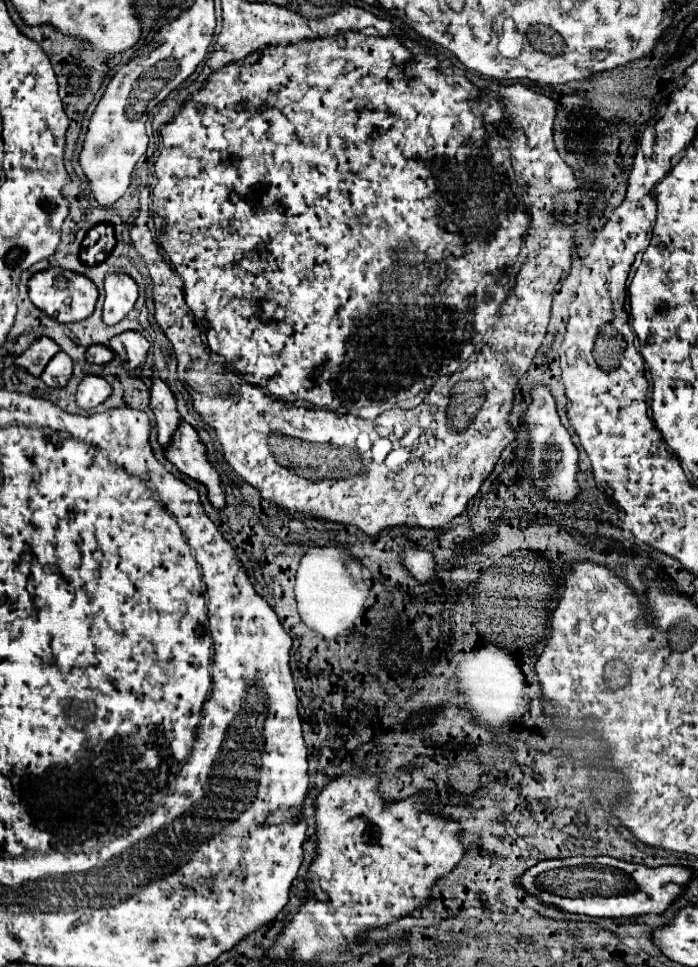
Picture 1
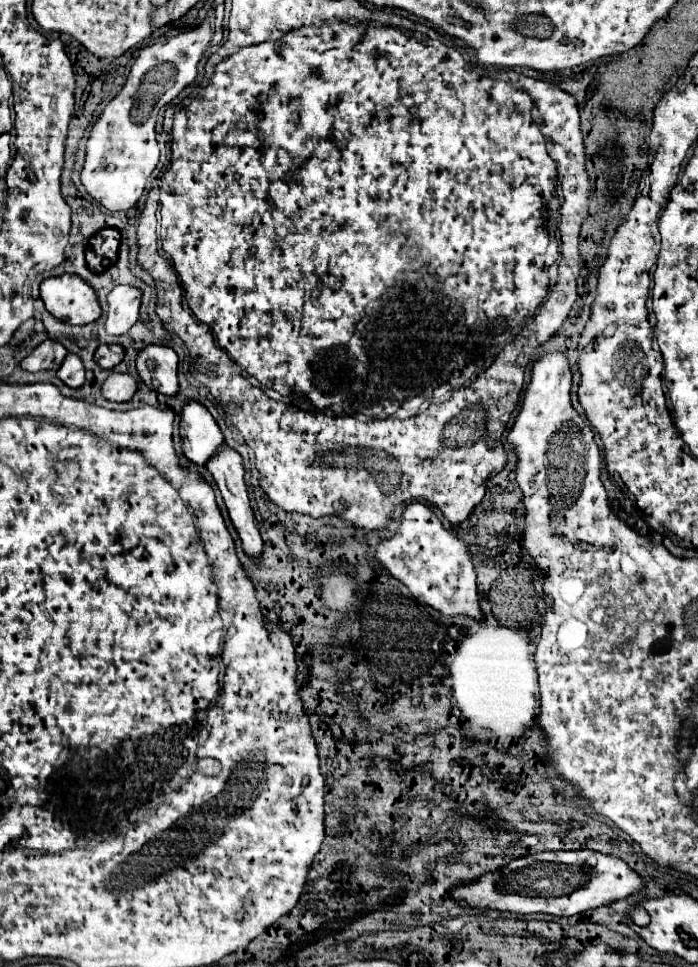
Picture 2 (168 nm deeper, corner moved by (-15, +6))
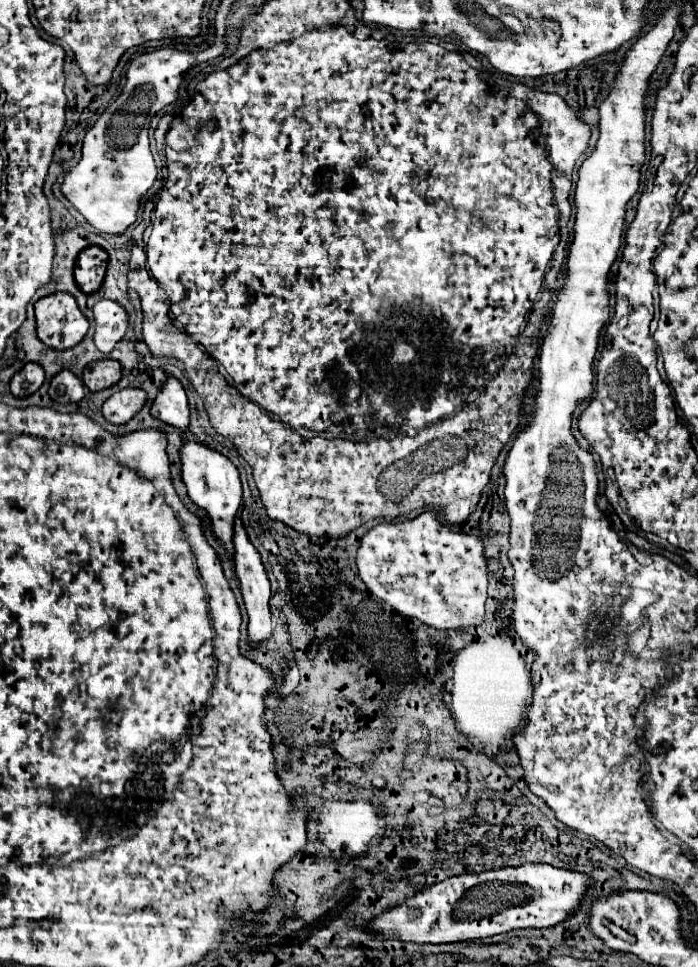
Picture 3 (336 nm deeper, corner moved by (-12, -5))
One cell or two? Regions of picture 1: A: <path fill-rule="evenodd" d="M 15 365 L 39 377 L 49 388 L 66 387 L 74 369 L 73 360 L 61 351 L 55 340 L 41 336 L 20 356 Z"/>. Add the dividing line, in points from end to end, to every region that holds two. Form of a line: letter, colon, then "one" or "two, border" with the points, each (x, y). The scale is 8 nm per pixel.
A: two, border (61, 351), (45, 365), (39, 377)

